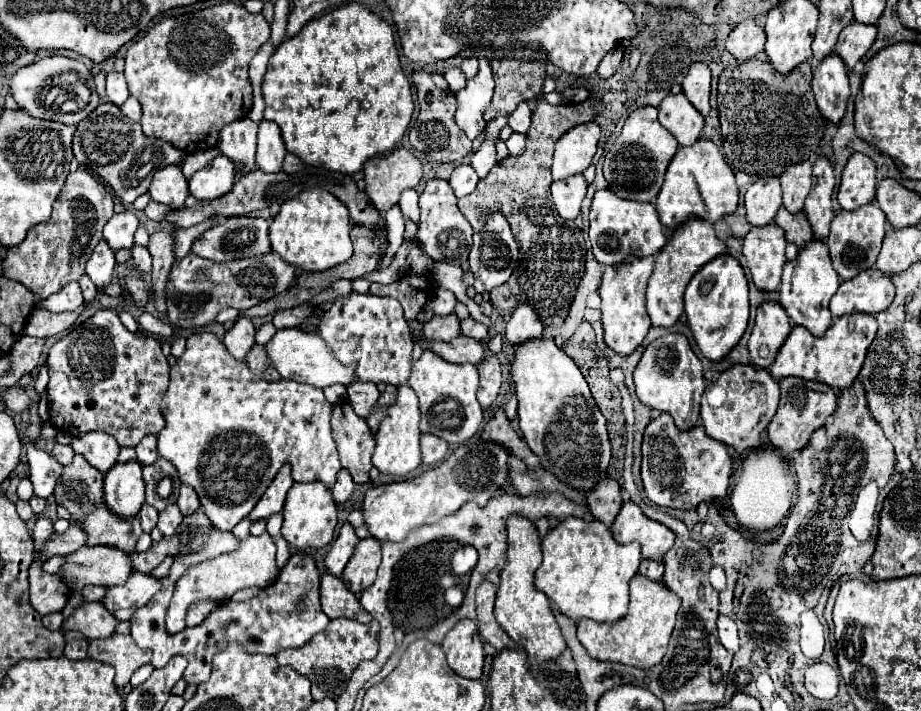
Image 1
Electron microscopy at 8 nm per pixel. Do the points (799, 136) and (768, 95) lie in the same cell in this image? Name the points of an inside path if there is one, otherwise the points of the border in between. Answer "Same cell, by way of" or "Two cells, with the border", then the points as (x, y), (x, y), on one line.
Same cell, by way of (783, 115)

